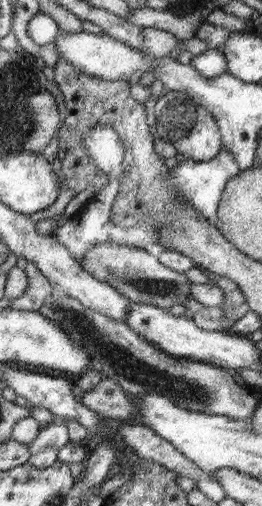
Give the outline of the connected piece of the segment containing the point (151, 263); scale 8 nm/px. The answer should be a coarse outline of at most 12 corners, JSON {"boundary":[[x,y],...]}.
{"boundary":[[144,249],[84,253],[82,269],[133,303],[169,309],[192,298],[187,276]]}

